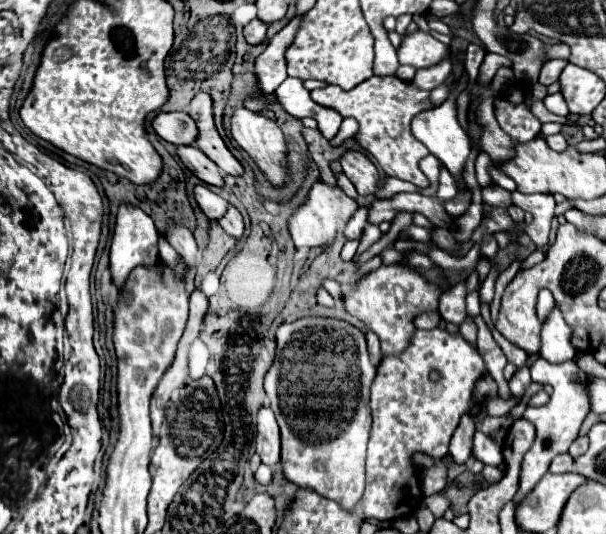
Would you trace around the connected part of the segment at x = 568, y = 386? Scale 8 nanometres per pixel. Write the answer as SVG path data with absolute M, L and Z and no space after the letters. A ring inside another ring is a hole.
M544 358L536 360L529 367L532 381L542 382L542 384L552 384L554 386L554 394L550 396L550 402L546 406L526 408L524 416L528 422L532 422L536 426L536 440L532 444L532 448L526 452L524 460L522 460L522 470L520 470L520 486L518 486L518 494L512 498L514 506L518 506L518 502L522 502L522 498L526 498L526 494L530 492L530 488L534 488L540 478L548 472L550 462L562 454L568 452L570 444L574 442L574 438L578 436L580 424L586 418L590 404L586 394L582 392L580 386L574 384L574 376L580 376L582 370L574 364L574 362L564 362L564 364L550 364Z

